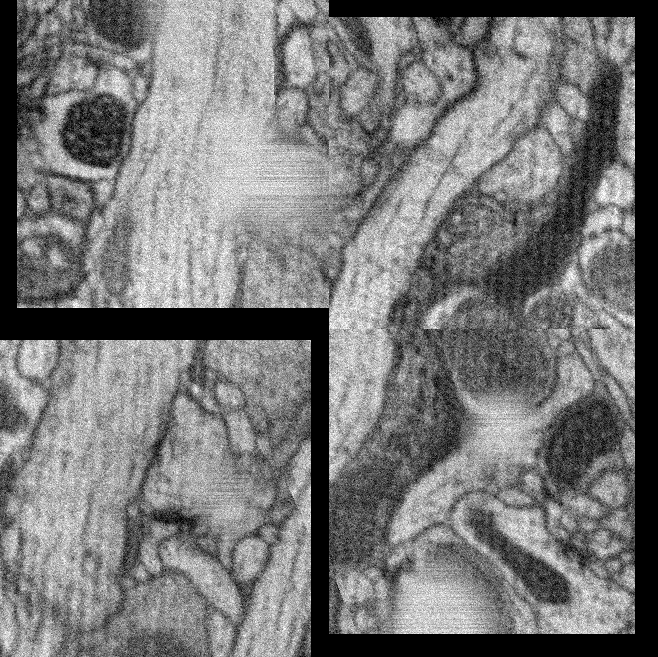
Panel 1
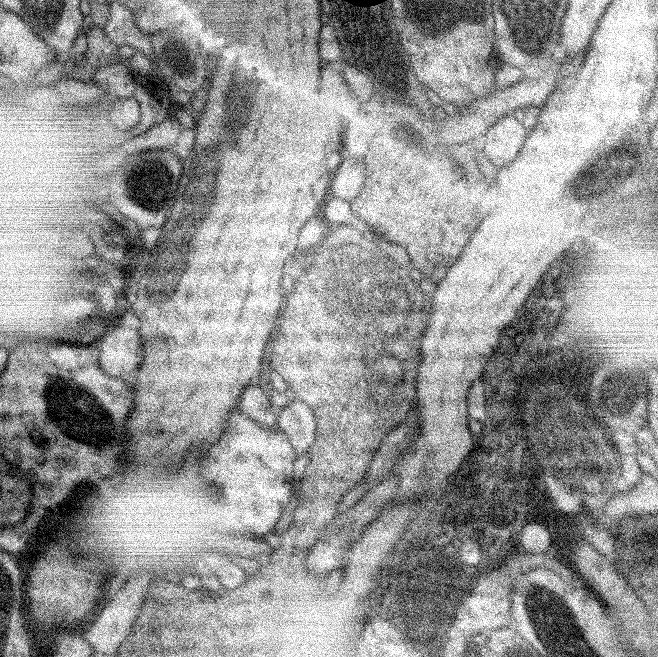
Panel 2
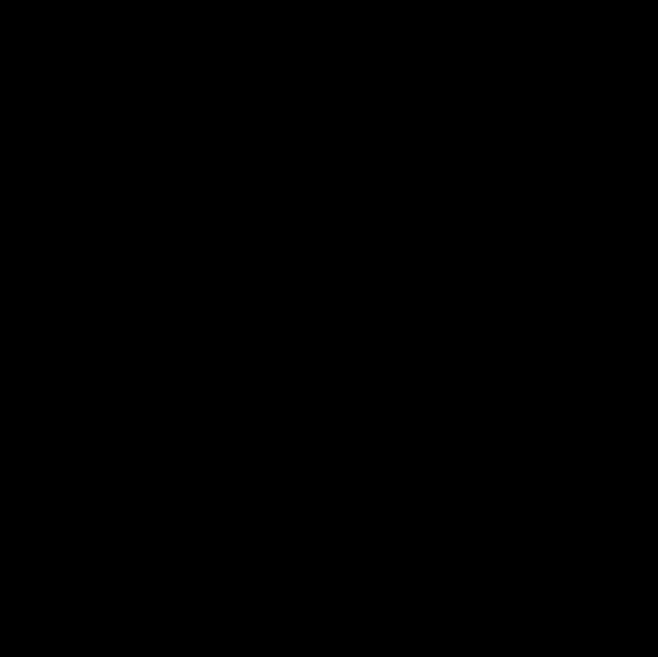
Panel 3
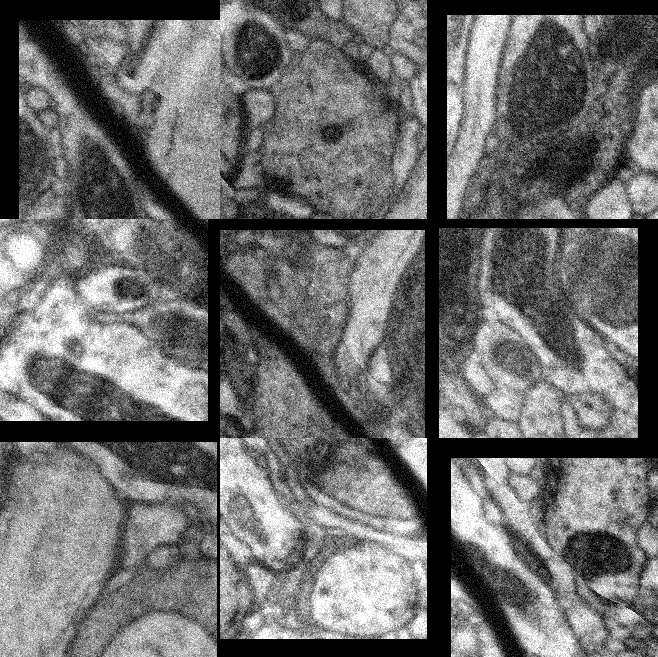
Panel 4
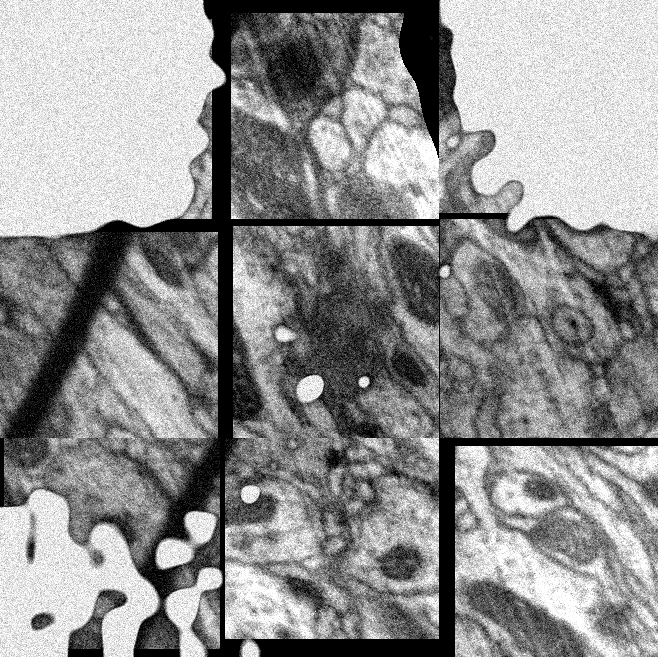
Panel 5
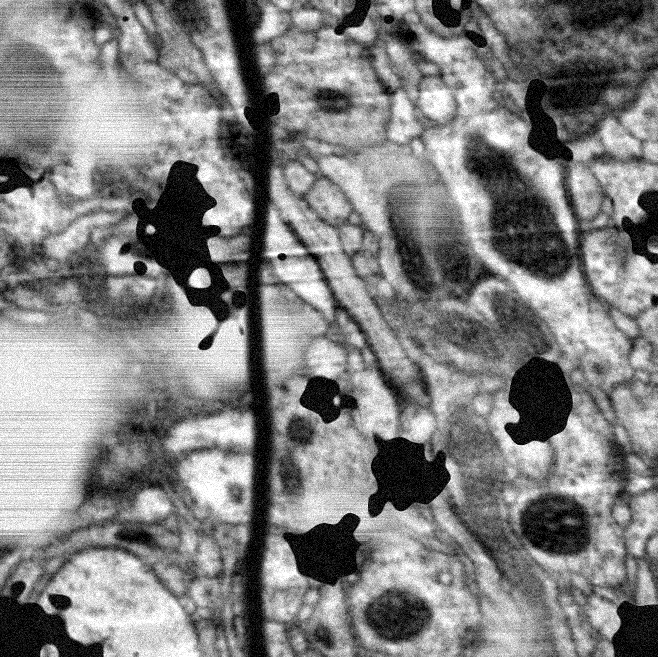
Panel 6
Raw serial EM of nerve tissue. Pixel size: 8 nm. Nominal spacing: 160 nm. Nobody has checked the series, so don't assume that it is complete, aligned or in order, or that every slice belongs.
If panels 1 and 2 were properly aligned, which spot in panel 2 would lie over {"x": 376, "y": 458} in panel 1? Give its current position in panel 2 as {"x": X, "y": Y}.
{"x": 447, "y": 551}

